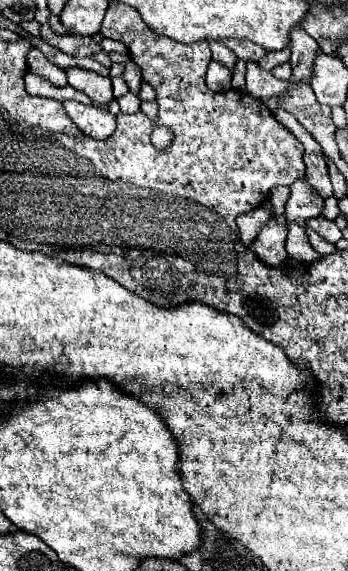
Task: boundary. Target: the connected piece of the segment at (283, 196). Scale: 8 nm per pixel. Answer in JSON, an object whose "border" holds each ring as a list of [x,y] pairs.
{"border":[[[279,186],[279,188],[273,188],[269,195],[269,201],[273,206],[274,217],[281,224],[287,225],[285,220],[284,207],[290,195],[290,188],[285,186]]]}

